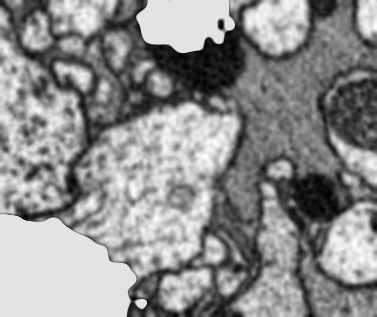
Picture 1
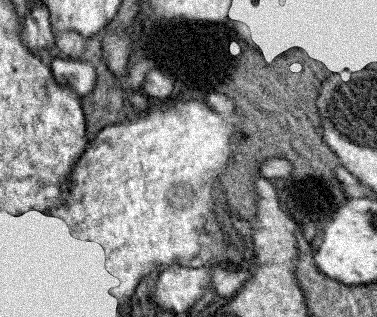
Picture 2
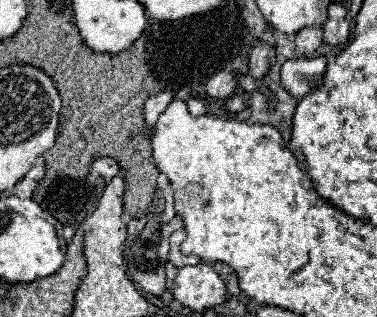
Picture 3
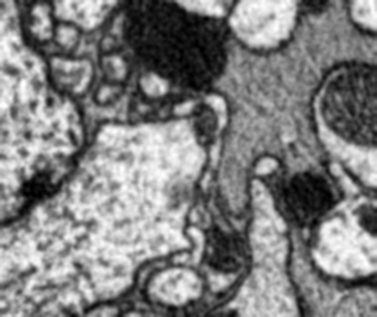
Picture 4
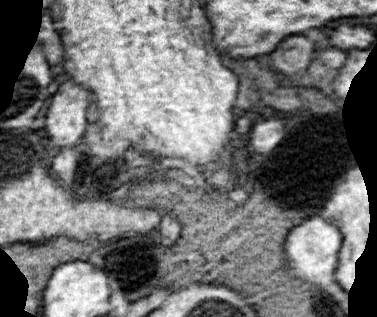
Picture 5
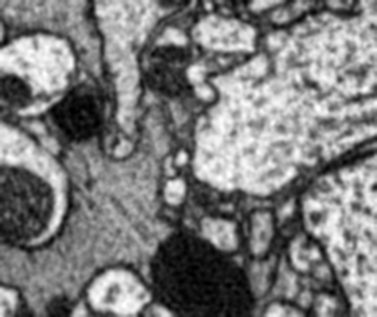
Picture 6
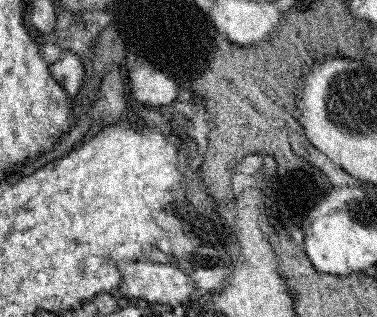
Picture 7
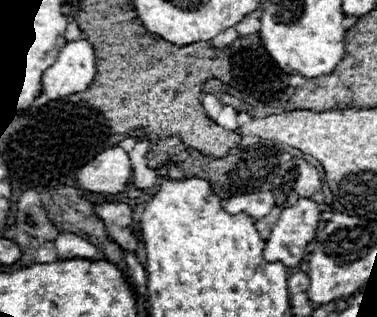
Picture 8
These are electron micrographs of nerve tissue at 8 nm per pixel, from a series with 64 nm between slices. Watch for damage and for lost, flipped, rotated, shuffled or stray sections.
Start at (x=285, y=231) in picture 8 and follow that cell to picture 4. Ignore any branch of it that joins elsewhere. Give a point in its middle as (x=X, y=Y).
(x=176, y=287)

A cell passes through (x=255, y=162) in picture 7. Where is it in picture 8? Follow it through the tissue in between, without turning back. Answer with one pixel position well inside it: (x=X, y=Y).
(x=213, y=105)

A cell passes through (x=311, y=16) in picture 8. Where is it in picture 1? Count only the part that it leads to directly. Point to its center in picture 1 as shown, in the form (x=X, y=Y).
(x=370, y=242)

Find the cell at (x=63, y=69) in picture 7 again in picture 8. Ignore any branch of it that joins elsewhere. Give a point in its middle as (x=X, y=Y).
(x=69, y=245)

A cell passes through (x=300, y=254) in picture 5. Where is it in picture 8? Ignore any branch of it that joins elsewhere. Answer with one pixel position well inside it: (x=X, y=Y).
(x=75, y=69)

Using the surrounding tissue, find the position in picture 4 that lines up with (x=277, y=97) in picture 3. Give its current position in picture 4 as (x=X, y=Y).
(x=99, y=97)

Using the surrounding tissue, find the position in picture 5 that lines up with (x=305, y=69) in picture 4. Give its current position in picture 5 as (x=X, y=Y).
(x=257, y=288)

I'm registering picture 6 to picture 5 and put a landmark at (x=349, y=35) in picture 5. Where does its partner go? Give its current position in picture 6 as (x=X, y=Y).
(x=328, y=305)

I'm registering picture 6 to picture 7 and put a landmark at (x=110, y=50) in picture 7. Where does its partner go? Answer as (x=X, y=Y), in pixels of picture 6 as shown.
(x=260, y=272)

